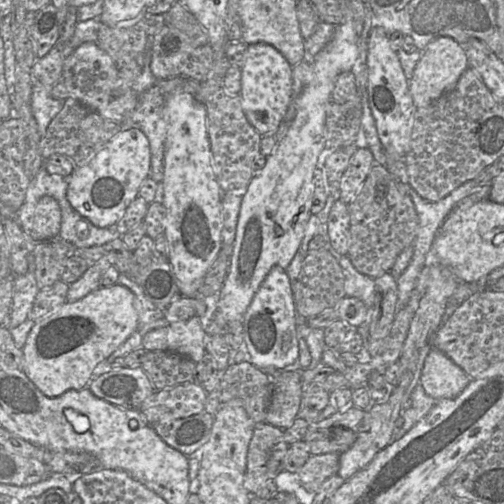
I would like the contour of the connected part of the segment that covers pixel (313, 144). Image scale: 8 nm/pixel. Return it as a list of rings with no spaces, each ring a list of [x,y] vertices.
[[[343,5],[344,22],[336,26],[331,41],[317,55],[311,57],[312,80],[303,89],[295,103],[295,116],[285,136],[273,153],[267,157],[263,169],[251,179],[242,198],[235,241],[230,255],[227,276],[217,296],[214,321],[221,325],[241,321],[263,280],[274,266],[287,269],[303,239],[311,215],[310,208],[314,193],[314,172],[320,155],[324,151],[326,106],[331,100],[337,76],[350,72],[358,57],[357,35],[353,26],[352,12]]]

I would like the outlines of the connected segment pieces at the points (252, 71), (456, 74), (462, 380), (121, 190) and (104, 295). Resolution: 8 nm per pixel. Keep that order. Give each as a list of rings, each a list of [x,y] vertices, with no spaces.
[[[247,45],[241,71],[242,110],[249,124],[263,136],[274,134],[284,119],[292,95],[292,67],[273,46]]]
[[[439,37],[428,44],[421,52],[412,78],[409,82],[410,93],[417,108],[425,108],[439,99],[459,80],[468,68],[468,61],[462,45],[449,37]]]
[[[432,348],[425,359],[420,384],[425,392],[440,400],[459,395],[471,378],[446,354]]]
[[[139,128],[120,130],[86,164],[75,167],[66,178],[67,199],[72,208],[93,225],[100,228],[113,227],[130,203],[139,196],[139,188],[149,177],[150,169],[150,146],[144,133]]]
[[[119,284],[101,286],[78,301],[60,305],[34,323],[22,348],[21,370],[47,397],[58,397],[71,389],[82,390],[92,380],[95,366],[108,358],[139,327],[134,294]]]

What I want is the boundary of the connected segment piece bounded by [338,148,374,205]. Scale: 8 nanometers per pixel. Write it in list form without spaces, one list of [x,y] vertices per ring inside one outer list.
[[[358,148],[349,161],[339,187],[339,200],[347,205],[352,202],[363,185],[374,162],[367,148]]]

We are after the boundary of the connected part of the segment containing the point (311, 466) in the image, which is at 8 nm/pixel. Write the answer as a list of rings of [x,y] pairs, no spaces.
[[[326,453],[311,455],[299,470],[302,486],[309,492],[316,492],[322,483],[339,470],[339,454]]]

